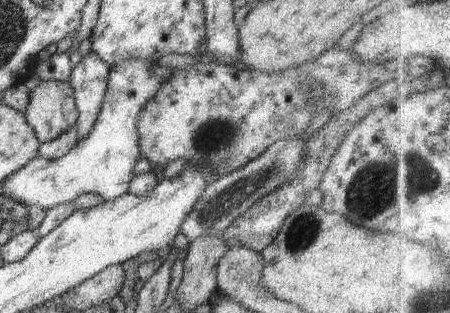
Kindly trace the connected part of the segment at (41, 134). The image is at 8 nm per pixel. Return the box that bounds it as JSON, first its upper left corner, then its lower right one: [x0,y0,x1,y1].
[24,80,77,143]

